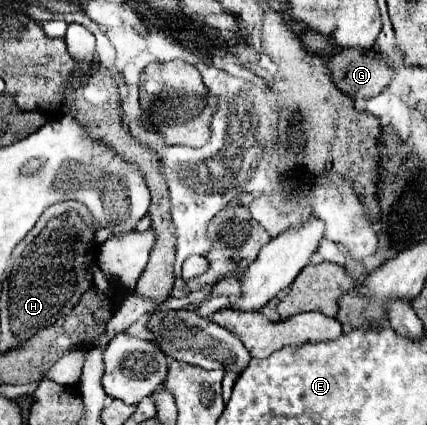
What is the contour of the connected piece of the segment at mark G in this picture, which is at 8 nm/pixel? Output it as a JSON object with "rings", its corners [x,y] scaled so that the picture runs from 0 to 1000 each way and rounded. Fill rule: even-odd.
{"rings":[[[799,118],[770,136],[766,165],[789,207],[827,235],[864,235],[883,226],[920,179],[920,165],[874,118],[864,127],[841,118]]]}

